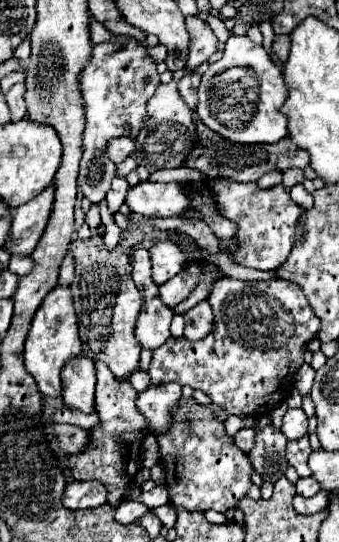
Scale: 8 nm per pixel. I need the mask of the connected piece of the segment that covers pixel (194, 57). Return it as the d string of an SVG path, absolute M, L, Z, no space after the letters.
M187 17L187 29L191 33L187 67L195 67L195 65L207 61L217 51L217 37L209 29L207 21L201 21L199 17Z

